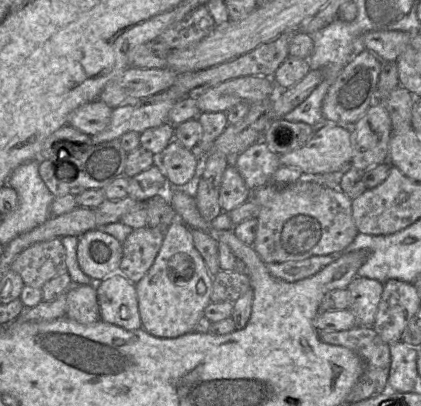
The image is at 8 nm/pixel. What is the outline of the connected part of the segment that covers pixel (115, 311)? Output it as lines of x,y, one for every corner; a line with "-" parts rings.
120,272
97,282
100,318
126,330
142,327
135,284

